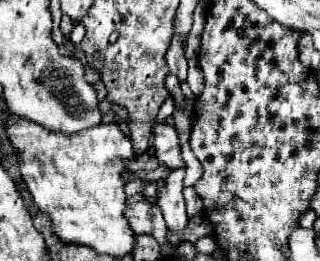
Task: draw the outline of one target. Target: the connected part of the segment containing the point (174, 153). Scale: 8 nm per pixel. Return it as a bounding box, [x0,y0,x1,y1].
[153,122,185,170]

